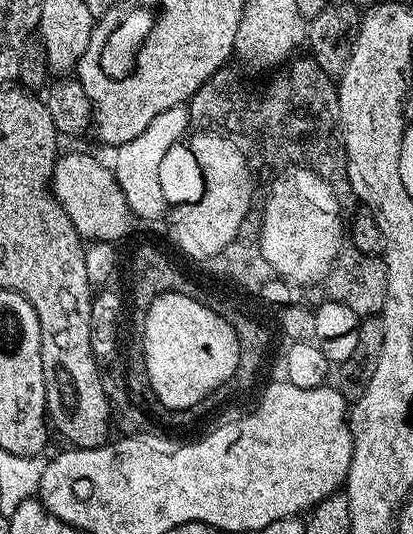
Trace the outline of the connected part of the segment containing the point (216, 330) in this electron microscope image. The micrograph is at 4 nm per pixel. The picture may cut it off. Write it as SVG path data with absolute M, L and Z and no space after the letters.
M165 292L151 302L140 325L141 352L145 355L143 371L152 388L161 392L165 404L173 404L177 409L189 408L211 396L235 374L239 365L240 340L231 323L220 317L219 313L195 298L177 292Z

